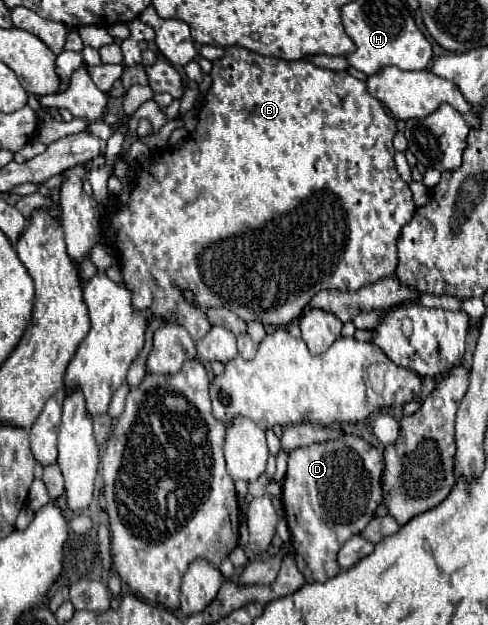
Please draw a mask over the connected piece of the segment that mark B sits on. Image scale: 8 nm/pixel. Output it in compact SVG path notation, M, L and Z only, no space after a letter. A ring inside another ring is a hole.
M228 47L224 57L212 63L212 87L206 93L206 103L200 109L198 123L190 139L180 149L164 149L148 155L142 165L136 169L130 201L124 205L116 201L116 209L106 213L108 231L112 233L110 249L116 253L122 277L126 287L132 293L132 307L138 311L150 311L152 319L162 319L166 323L182 325L192 339L202 339L210 331L208 309L224 307L234 311L246 323L260 321L264 325L288 325L300 317L310 299L322 289L336 291L358 291L364 285L370 285L382 277L388 277L396 271L398 255L396 245L402 235L402 227L412 221L416 205L412 201L410 187L400 179L394 165L394 147L392 137L396 129L394 117L388 109L374 99L364 81L354 79L346 71L330 71L316 67L310 61L282 61L276 57L264 57L242 47ZM310 199L312 199L312 241L310 241ZM184 291L194 293L194 301L186 301Z

